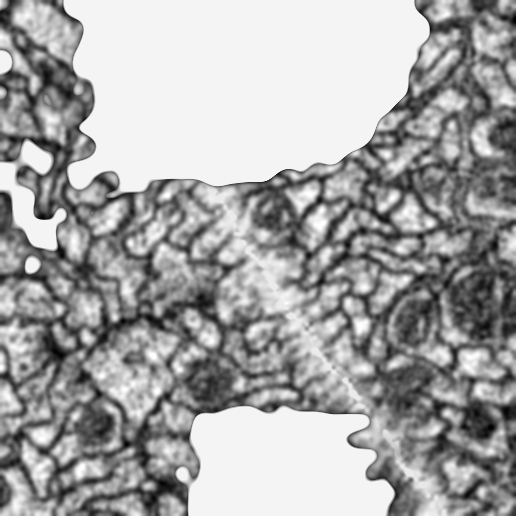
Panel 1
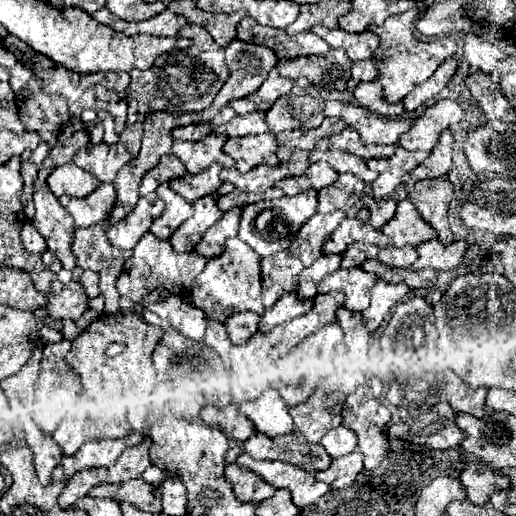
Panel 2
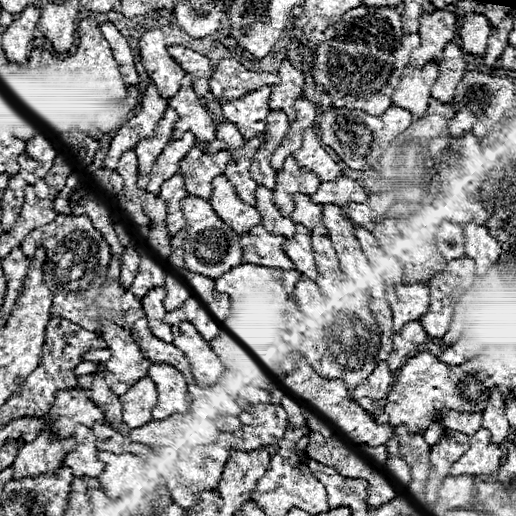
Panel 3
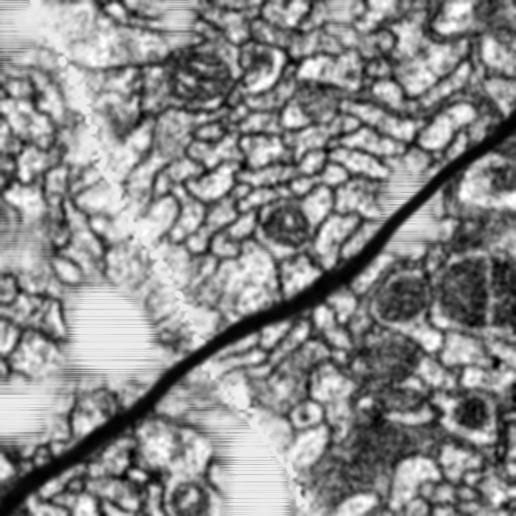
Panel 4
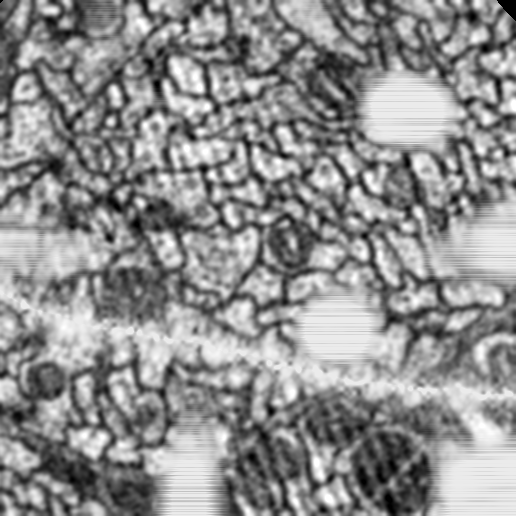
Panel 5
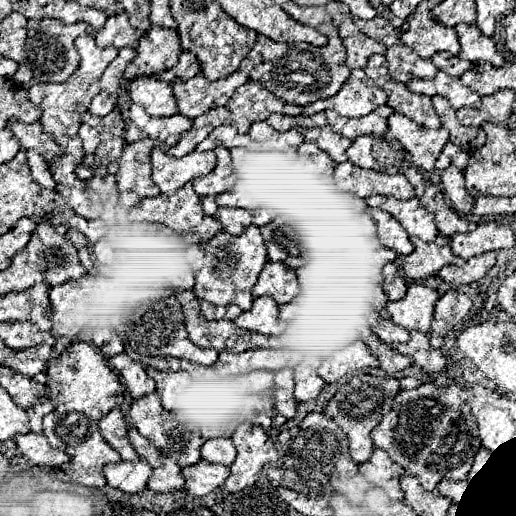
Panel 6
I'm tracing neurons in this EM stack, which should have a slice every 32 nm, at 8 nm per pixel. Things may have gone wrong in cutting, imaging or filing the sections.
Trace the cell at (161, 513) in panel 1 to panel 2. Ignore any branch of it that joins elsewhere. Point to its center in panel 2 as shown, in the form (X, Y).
(175, 496)

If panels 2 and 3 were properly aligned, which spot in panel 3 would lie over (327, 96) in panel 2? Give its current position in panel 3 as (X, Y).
(97, 162)

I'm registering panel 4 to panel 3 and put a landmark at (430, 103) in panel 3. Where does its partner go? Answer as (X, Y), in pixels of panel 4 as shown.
(454, 368)

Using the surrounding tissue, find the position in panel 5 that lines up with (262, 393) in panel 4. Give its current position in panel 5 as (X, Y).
(169, 391)

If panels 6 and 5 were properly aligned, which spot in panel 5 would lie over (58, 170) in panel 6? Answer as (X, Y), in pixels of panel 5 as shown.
(77, 122)

